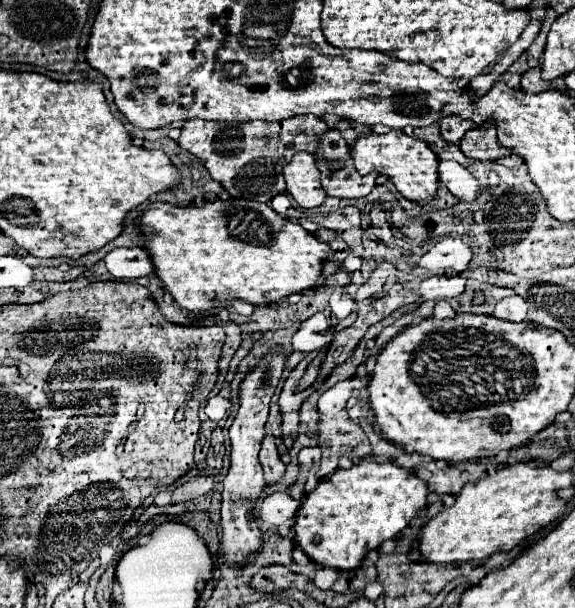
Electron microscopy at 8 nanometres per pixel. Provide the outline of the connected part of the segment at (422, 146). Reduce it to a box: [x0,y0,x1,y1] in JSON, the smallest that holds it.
[351,131,439,205]

